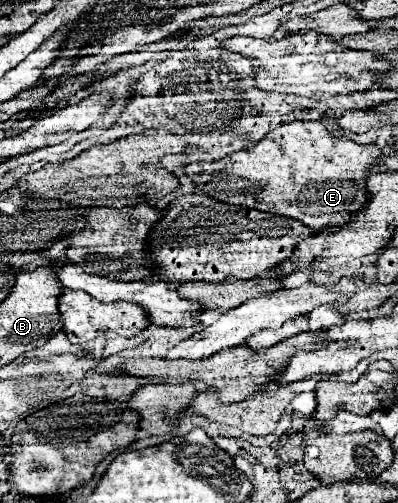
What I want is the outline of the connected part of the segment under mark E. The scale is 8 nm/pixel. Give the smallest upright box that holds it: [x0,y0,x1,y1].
[183,120,381,230]

